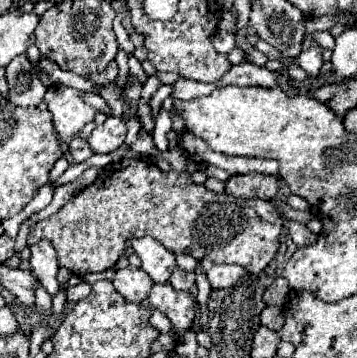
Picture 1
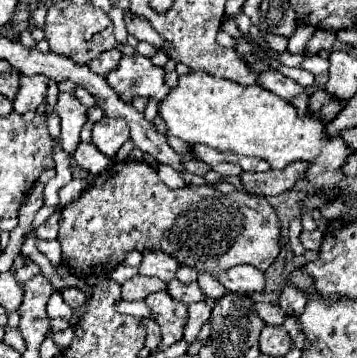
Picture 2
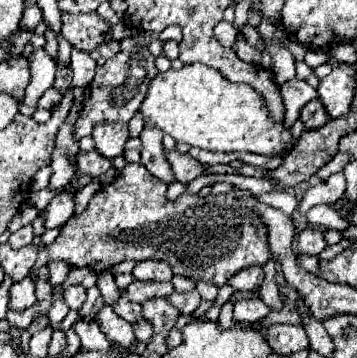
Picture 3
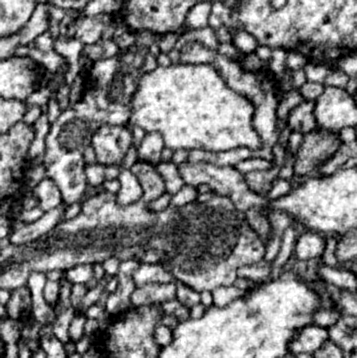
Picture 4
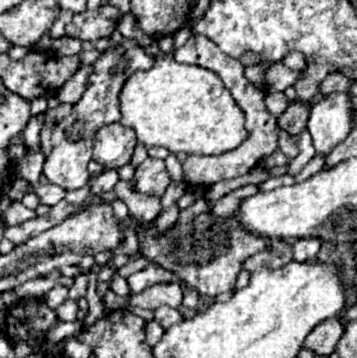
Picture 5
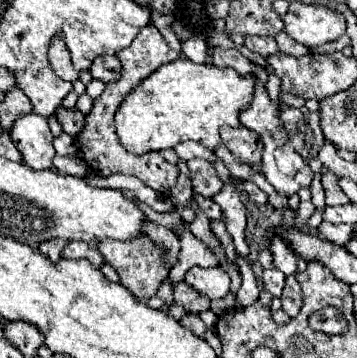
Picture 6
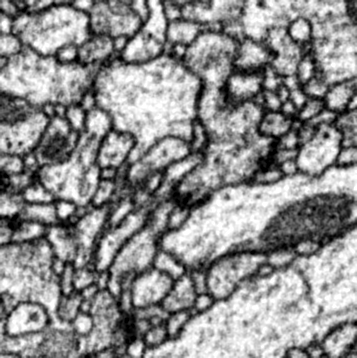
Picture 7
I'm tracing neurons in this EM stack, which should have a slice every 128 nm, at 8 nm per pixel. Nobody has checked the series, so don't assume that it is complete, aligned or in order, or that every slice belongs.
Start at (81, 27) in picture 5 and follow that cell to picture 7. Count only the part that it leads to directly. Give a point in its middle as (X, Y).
(108, 16)

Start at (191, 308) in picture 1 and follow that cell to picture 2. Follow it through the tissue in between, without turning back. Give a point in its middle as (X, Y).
(171, 315)

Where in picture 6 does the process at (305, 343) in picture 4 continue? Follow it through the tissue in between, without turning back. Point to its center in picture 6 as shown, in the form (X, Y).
(21, 335)

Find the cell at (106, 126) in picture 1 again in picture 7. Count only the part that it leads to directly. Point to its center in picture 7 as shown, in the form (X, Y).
(116, 148)

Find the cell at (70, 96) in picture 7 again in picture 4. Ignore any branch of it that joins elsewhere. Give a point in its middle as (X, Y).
(17, 78)

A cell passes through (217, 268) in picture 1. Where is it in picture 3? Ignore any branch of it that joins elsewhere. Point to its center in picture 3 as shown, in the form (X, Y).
(248, 280)

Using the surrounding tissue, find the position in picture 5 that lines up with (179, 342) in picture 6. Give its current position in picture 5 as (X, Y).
(177, 342)

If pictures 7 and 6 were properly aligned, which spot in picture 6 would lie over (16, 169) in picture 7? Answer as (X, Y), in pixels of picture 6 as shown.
(340, 169)

